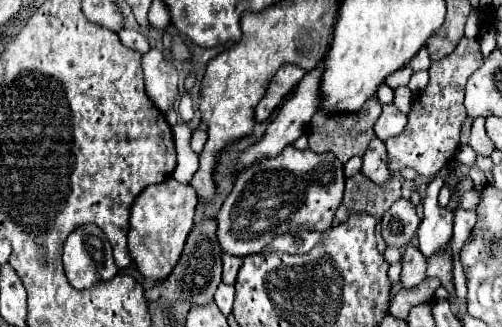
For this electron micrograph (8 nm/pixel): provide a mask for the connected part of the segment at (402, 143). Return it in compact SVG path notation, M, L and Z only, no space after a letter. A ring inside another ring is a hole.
M468 37L460 39L452 55L446 55L440 61L432 61L430 81L426 89L414 97L412 109L408 113L406 129L400 135L396 135L396 139L392 137L386 141L388 169L392 173L410 167L418 175L436 177L438 171L454 157L460 143L460 127L466 119L464 89L468 77L472 77L472 73L480 69L480 63L484 63L484 57L480 53L478 39L468 39Z

